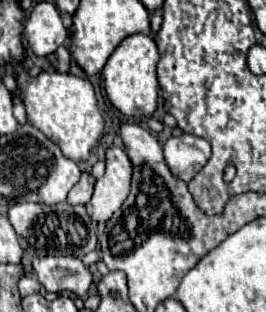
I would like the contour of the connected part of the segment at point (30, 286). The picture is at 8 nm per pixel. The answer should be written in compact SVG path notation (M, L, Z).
M23 276L23 278L19 278L19 292L21 292L21 296L27 296L31 292L39 292L39 282L35 278Z

